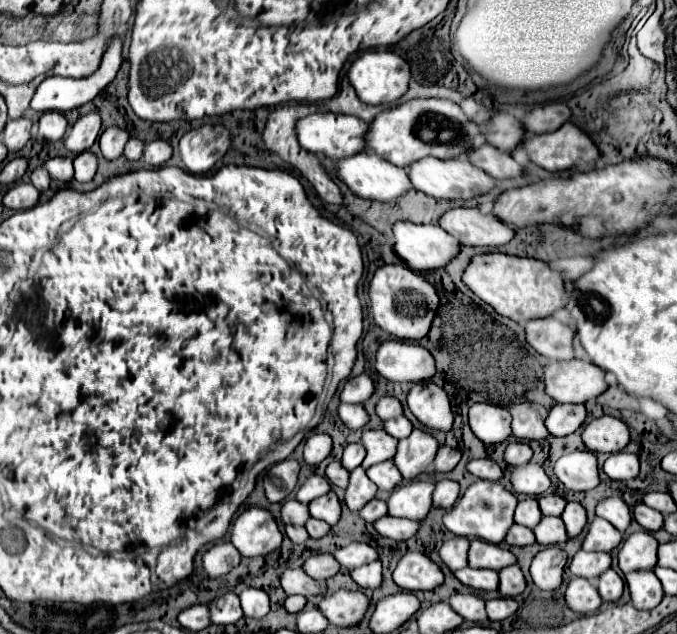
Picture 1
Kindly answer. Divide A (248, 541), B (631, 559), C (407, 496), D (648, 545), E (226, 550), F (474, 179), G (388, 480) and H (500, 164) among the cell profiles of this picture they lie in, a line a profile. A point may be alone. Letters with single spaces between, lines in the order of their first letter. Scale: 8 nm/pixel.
A
B D
C
E
F
G
H

